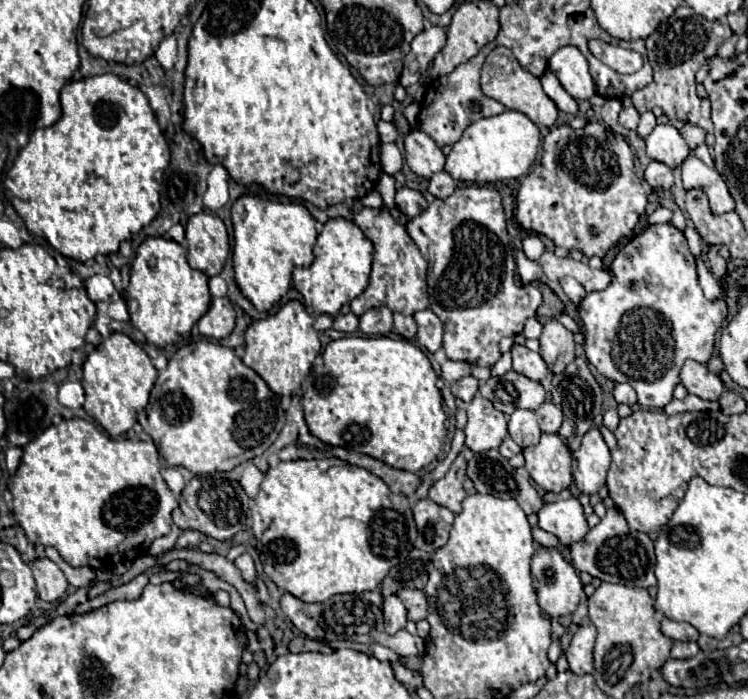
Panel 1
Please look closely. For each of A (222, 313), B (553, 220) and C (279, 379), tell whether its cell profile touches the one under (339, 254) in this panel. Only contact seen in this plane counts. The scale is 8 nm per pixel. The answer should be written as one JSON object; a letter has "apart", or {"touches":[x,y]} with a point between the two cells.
{"A":"apart","B":"apart","C":{"touches":[309,310]}}

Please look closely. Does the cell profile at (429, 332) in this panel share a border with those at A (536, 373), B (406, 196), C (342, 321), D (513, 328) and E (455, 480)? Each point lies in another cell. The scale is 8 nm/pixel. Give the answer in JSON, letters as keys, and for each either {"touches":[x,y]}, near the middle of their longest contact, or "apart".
{"A":"apart","B":"apart","C":"apart","D":{"touches":[440,321]},"E":"apart"}

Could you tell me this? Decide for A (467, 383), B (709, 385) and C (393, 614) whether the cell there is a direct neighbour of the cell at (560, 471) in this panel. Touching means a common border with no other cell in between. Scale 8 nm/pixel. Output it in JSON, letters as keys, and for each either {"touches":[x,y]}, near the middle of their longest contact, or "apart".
{"A":"apart","B":"apart","C":"apart"}

